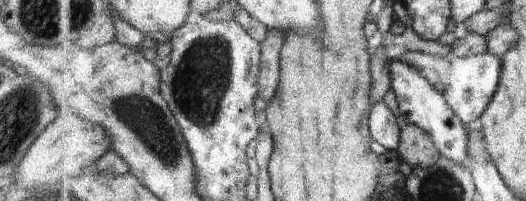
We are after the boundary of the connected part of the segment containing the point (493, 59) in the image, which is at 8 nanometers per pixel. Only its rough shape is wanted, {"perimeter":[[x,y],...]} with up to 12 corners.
{"perimeter":[[406,52],[469,125],[489,110],[504,59]]}

